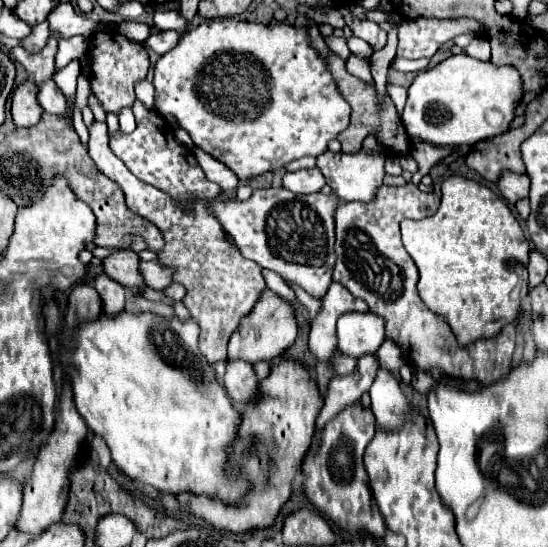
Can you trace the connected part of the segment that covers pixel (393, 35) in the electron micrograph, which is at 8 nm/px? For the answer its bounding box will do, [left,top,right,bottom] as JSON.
[370,23,398,97]

